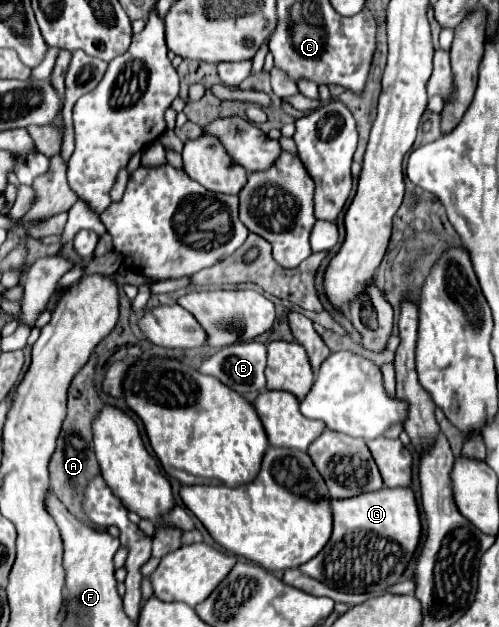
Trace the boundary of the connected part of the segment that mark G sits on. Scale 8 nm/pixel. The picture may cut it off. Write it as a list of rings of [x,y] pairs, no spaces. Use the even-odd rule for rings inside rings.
[[[382,488],[330,502],[334,530],[328,544],[298,570],[340,592],[380,592],[402,578],[420,540],[420,514],[410,488]]]

